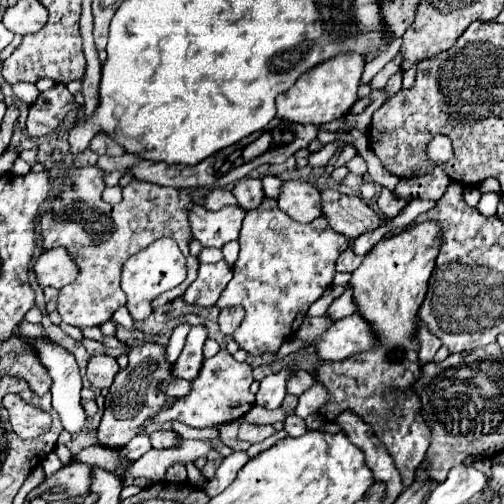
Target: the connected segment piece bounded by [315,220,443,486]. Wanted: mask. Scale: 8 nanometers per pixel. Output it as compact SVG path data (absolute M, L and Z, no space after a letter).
M431 220L415 224L413 228L409 226L401 234L383 238L375 248L371 248L363 264L353 272L351 288L353 298L359 304L359 314L379 330L379 346L341 362L325 362L315 374L331 392L329 402L319 410L319 414L333 420L341 410L349 408L367 420L393 456L405 486L413 484L413 472L417 464L421 464L431 440L431 430L419 414L419 398L411 392L411 384L421 366L417 358L419 346L413 336L417 328L417 312L427 294L427 284L441 242L443 228L439 222Z

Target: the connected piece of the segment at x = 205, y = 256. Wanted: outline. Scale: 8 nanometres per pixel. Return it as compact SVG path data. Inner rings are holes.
M204 247L201 252L199 252L200 263L217 263L221 260L223 260L221 249Z

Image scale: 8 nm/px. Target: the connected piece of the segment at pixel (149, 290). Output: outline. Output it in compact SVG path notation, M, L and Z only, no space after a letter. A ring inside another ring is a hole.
M171 238L155 240L149 248L135 254L123 264L121 276L121 288L127 297L127 308L133 316L133 320L143 320L152 313L150 305L159 294L179 286L185 280L185 258L181 256L179 246Z

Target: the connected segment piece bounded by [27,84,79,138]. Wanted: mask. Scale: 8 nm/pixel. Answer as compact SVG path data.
M57 84L47 92L41 92L37 100L29 106L27 116L27 134L29 136L45 136L53 132L67 116L67 112L77 110L79 104L73 100L73 94Z

